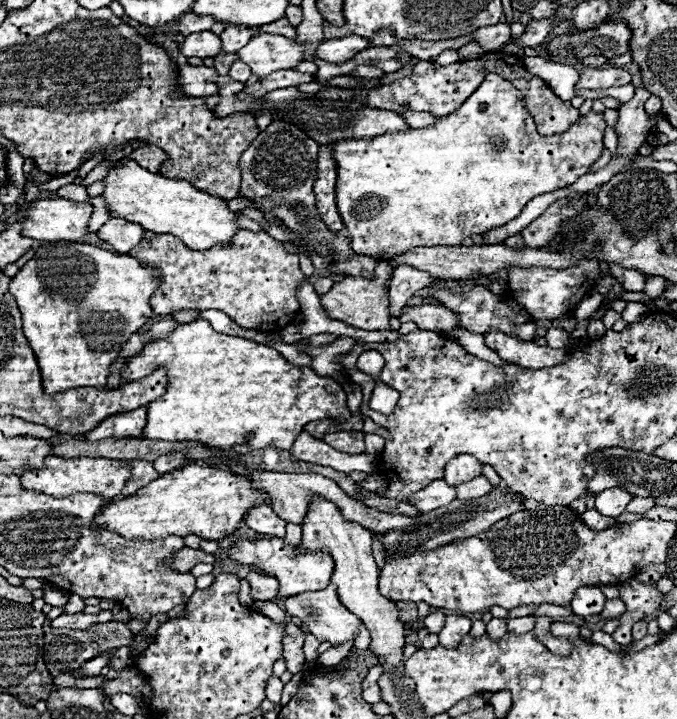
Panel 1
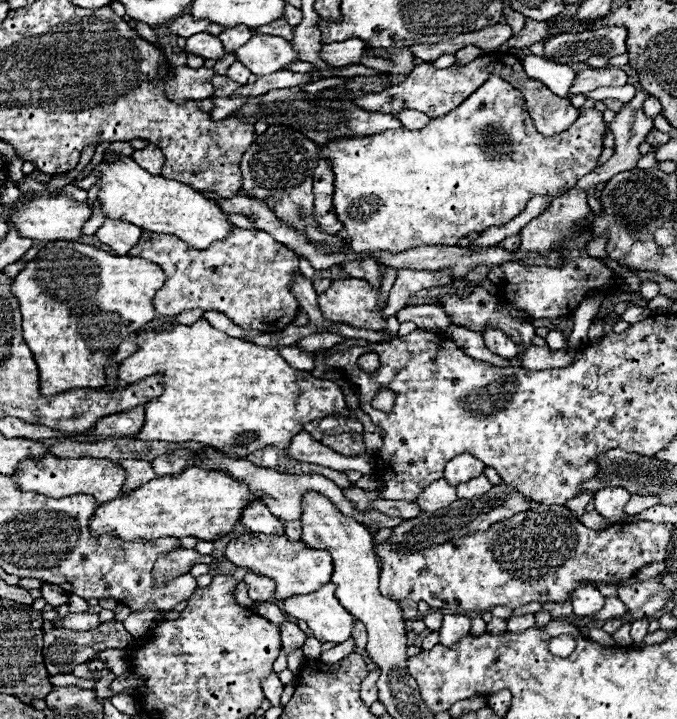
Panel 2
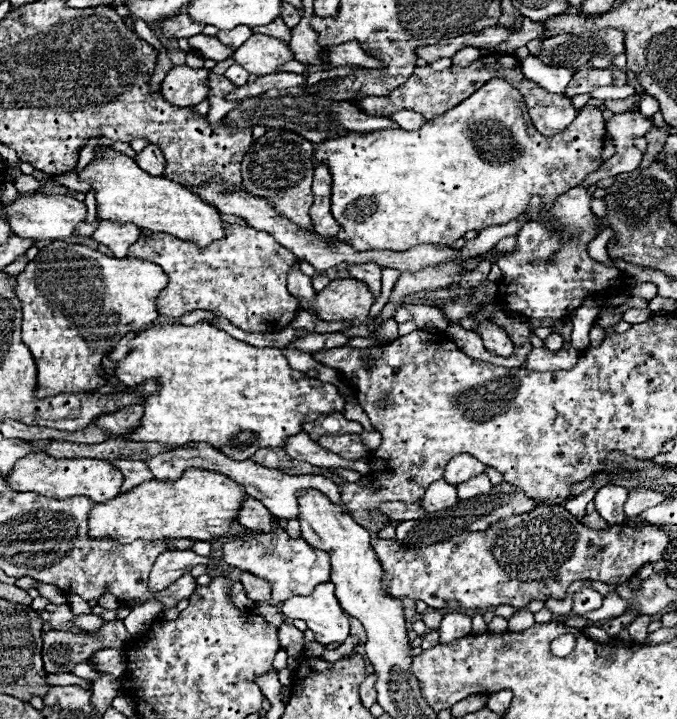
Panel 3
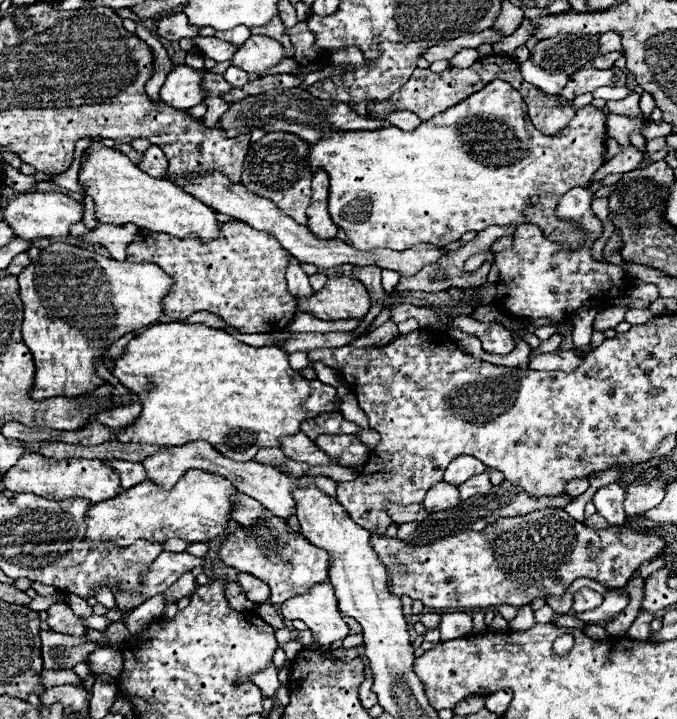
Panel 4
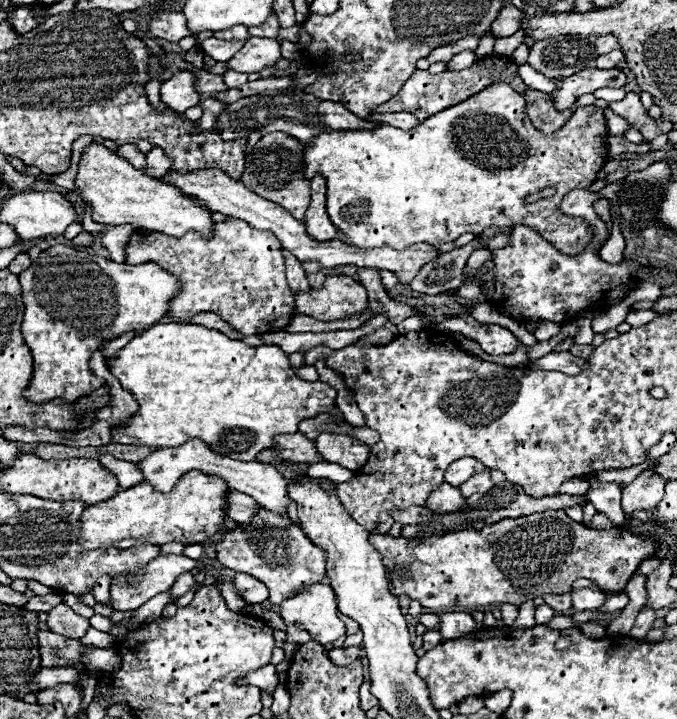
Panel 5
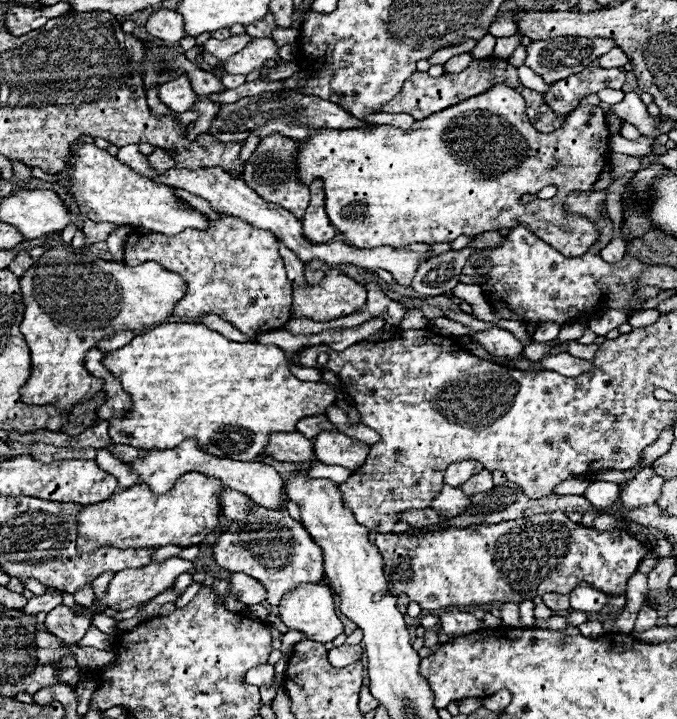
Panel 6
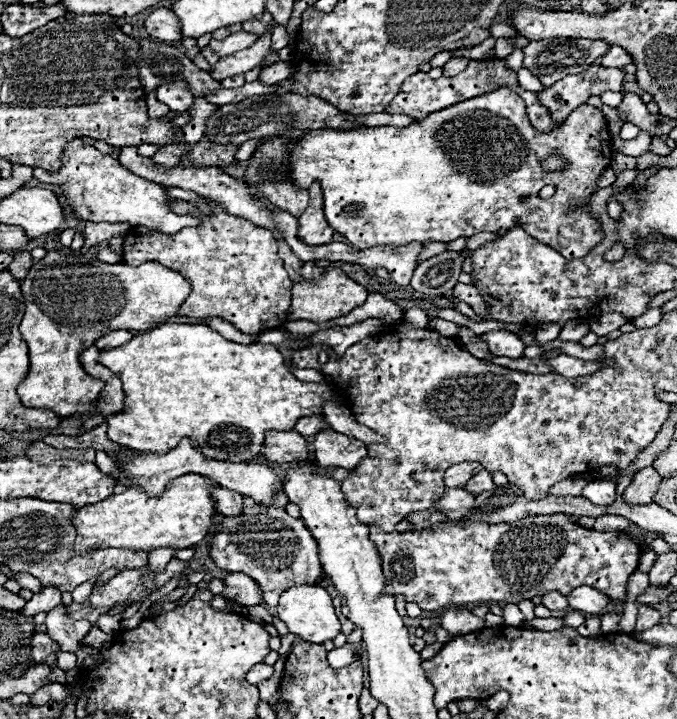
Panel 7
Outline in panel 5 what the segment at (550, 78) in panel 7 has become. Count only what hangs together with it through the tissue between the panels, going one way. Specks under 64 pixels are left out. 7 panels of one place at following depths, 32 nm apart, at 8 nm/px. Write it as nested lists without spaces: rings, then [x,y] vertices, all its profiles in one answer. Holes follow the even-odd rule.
[[[560,36],[538,40],[530,48],[528,62],[546,76],[570,76],[584,70],[600,54],[620,50],[618,38],[606,36]]]

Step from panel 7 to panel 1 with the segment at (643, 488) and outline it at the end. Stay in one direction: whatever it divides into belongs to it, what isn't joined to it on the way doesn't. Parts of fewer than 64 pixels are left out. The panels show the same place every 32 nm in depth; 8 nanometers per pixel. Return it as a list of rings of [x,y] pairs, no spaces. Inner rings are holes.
[[[634,496],[626,510],[628,510],[628,512],[636,512],[636,514],[644,514],[644,512],[648,512],[652,506],[654,506],[654,500],[652,500],[652,498],[638,498],[638,496]]]

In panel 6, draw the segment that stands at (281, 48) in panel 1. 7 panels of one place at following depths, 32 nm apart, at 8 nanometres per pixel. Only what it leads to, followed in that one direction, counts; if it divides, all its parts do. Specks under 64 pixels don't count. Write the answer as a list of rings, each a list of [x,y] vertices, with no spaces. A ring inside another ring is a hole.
[[[252,38],[248,46],[224,62],[224,74],[248,74],[262,70],[270,60],[278,58],[278,46],[272,38]]]

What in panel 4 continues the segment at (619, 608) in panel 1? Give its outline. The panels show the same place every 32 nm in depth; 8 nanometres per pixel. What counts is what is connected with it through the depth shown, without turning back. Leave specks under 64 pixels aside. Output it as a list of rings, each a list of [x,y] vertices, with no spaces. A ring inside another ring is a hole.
[[[608,590],[608,592],[606,592],[606,600],[602,602],[600,610],[592,610],[592,612],[588,612],[588,614],[576,614],[576,618],[584,620],[584,622],[596,624],[596,622],[600,622],[600,620],[608,620],[608,618],[618,616],[626,606],[628,606],[626,598],[622,600],[616,590]]]

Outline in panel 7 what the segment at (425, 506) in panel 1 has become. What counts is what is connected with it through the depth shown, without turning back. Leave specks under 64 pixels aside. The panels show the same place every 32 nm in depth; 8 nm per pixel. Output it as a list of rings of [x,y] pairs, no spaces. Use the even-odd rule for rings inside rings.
[[[446,488],[442,498],[434,502],[434,508],[446,514],[450,520],[460,520],[462,516],[472,514],[474,510],[474,496],[462,488]]]

